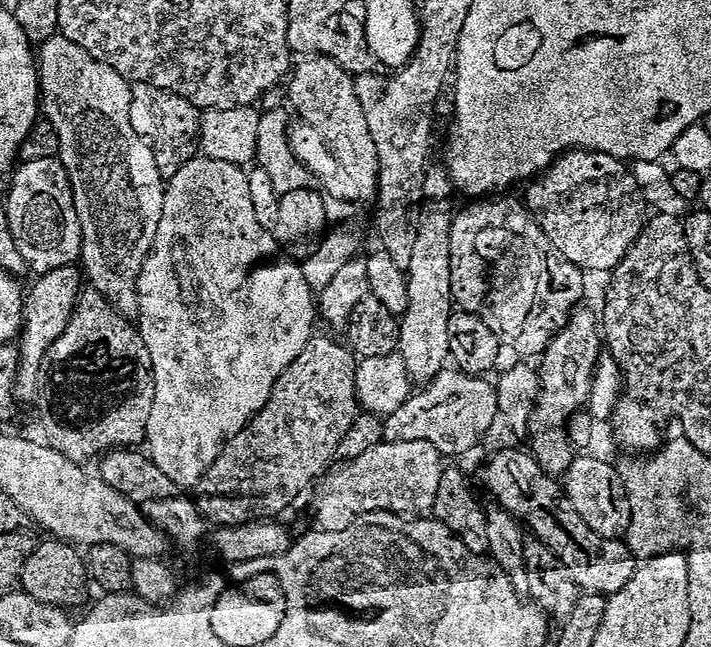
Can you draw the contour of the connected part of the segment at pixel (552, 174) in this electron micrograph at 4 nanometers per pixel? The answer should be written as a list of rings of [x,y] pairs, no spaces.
[[[569,150],[539,180],[540,184],[527,185],[527,207],[538,214],[550,242],[567,260],[589,273],[608,274],[616,269],[646,225],[646,201],[629,165],[605,152]]]

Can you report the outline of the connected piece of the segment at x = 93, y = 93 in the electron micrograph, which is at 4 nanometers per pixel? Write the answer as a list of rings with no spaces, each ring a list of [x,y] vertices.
[[[59,34],[39,45],[38,75],[38,100],[42,105],[42,116],[52,123],[52,132],[56,135],[55,151],[70,178],[74,210],[80,223],[78,260],[82,265],[83,275],[87,283],[96,288],[98,294],[104,296],[121,316],[135,317],[136,279],[142,270],[142,262],[152,249],[154,234],[162,218],[166,180],[158,174],[152,144],[148,140],[140,140],[135,126],[132,125],[134,101],[129,81],[122,74],[118,74],[118,70],[94,58],[86,50],[82,50],[82,46]]]

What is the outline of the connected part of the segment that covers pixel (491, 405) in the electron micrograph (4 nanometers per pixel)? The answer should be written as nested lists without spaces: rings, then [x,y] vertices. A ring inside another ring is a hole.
[[[452,366],[445,367],[430,386],[409,395],[398,410],[383,417],[384,440],[430,442],[444,458],[470,451],[487,434],[488,427],[498,420],[497,392],[491,383],[484,380],[487,379],[477,378]]]

